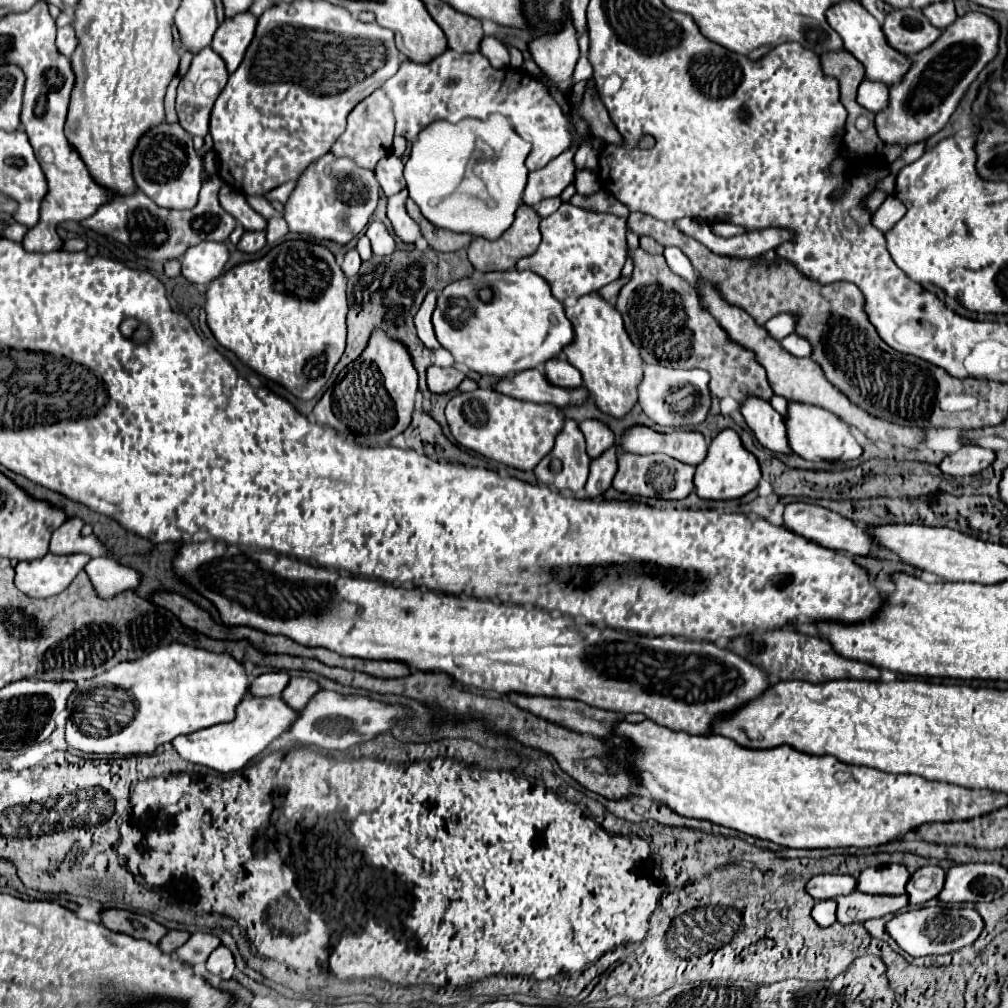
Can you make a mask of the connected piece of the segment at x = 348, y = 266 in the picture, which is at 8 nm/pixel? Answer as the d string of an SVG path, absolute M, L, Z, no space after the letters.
M353 248L353 250L347 250L345 256L343 256L343 262L341 262L341 268L345 270L345 276L353 276L357 274L361 266L361 258L359 258L359 252Z

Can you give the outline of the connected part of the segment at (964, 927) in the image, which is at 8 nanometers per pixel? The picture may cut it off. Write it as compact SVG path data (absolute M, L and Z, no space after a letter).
M929 906L929 908L919 908L919 910L909 910L909 912L897 914L893 920L887 922L885 930L899 944L899 948L905 950L907 954L911 954L911 956L927 956L927 954L937 956L937 954L955 952L955 950L979 940L983 930L985 930L985 922L975 908Z

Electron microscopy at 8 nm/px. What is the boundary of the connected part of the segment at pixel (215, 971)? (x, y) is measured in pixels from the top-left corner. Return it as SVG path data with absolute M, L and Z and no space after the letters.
M221 944L219 948L215 948L211 952L211 956L207 960L207 972L221 980L231 980L231 976L235 972L235 958L227 946Z

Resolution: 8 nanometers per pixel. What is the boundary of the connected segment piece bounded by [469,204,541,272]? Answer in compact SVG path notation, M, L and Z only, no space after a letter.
M521 204L515 212L515 222L509 226L509 230L505 230L505 234L501 234L501 238L497 240L487 240L487 238L473 238L469 244L469 260L475 266L475 270L479 272L491 272L491 270L515 270L517 260L533 254L541 242L541 234L539 234L539 214L535 212L533 206Z

